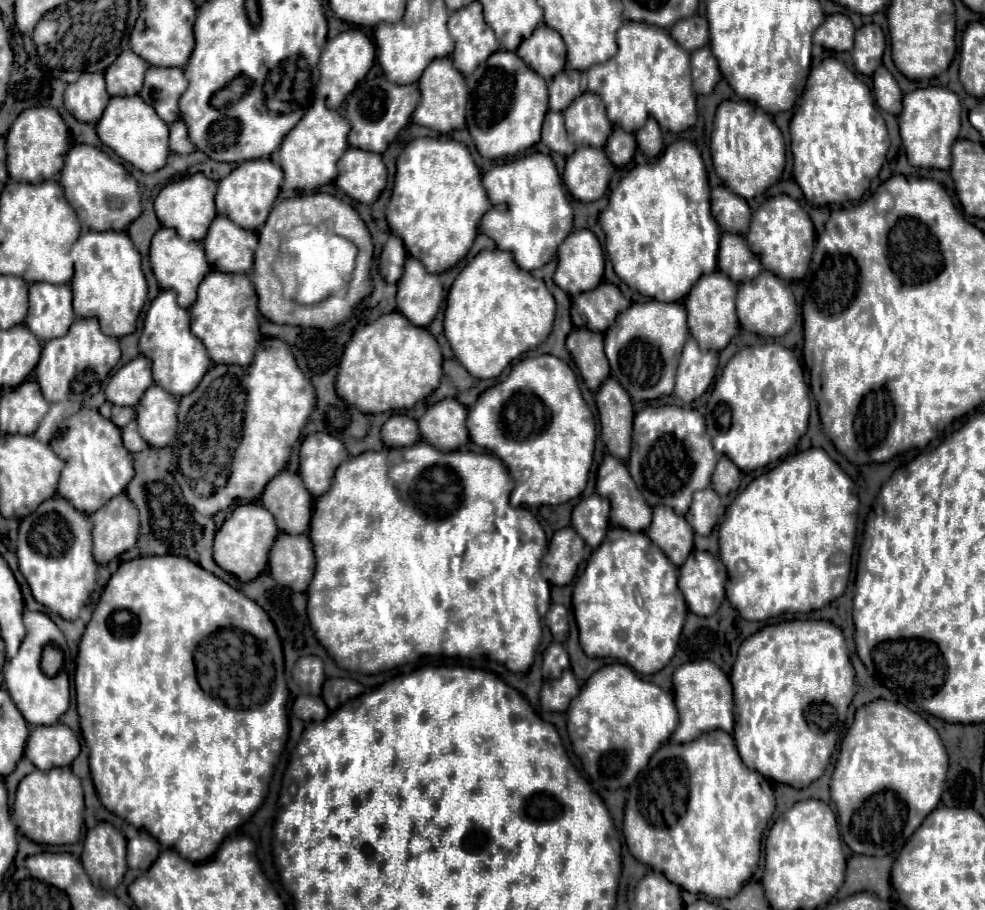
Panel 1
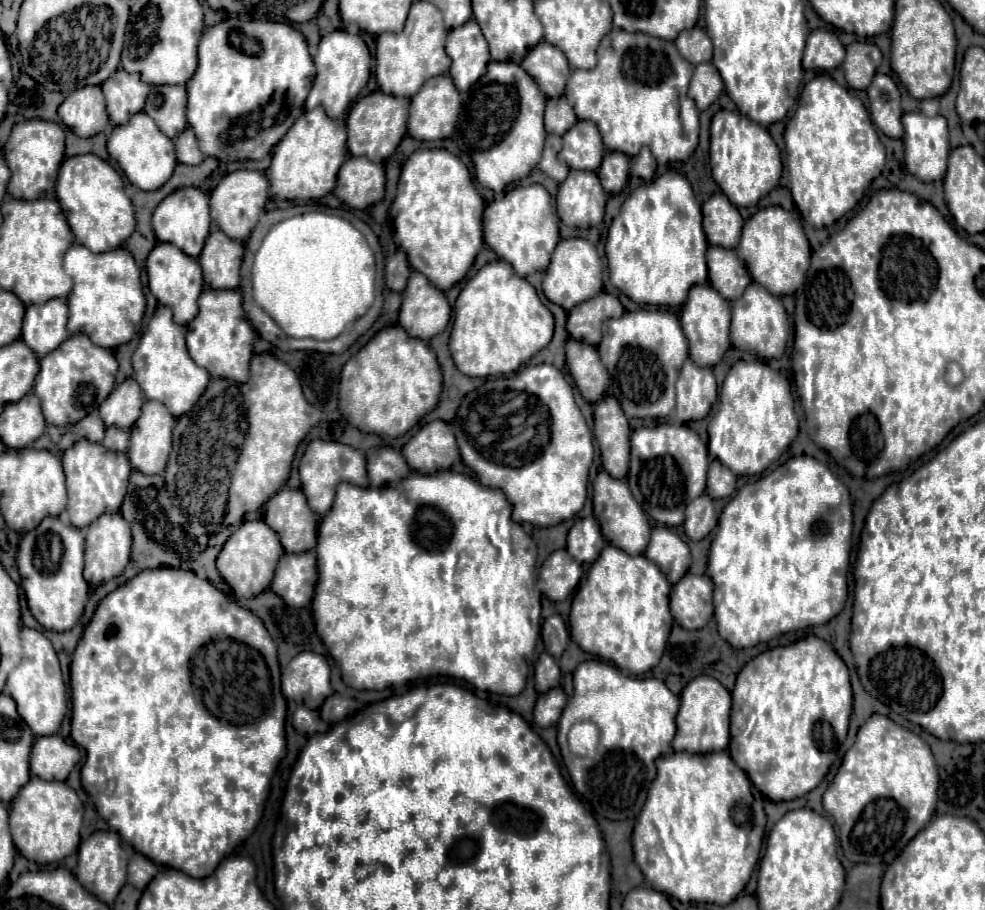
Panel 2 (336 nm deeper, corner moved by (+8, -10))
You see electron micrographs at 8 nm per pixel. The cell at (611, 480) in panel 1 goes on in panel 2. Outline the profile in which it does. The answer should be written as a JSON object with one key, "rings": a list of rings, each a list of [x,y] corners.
{"rings":[[[600,470],[596,480],[592,482],[592,502],[594,502],[594,516],[602,528],[604,538],[610,544],[628,550],[628,554],[642,554],[646,550],[650,538],[650,524],[646,520],[644,510],[636,506],[636,500],[632,498],[628,484],[624,480],[616,480],[606,470]]]}

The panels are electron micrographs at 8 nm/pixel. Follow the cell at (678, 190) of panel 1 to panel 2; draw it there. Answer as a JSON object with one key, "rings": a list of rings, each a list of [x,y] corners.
{"rings":[[[668,170],[652,182],[632,190],[630,196],[624,200],[620,214],[612,220],[606,238],[610,282],[636,304],[678,308],[684,304],[684,298],[688,296],[688,290],[692,286],[708,282],[707,248],[708,242],[702,230],[700,204],[694,198],[690,182],[680,172]]]}

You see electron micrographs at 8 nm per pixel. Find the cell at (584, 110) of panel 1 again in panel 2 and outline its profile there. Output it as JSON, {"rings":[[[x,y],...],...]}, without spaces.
{"rings":[[[578,120],[576,126],[572,126],[562,136],[562,142],[564,148],[560,152],[560,158],[564,158],[570,168],[598,170],[604,156],[604,144],[594,122]]]}

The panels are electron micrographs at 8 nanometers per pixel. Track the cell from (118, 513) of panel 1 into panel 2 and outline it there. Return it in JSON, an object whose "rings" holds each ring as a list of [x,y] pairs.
{"rings":[[[120,512],[102,514],[96,522],[86,528],[86,552],[84,552],[84,578],[88,584],[102,584],[122,574],[130,560],[130,524],[122,518]]]}

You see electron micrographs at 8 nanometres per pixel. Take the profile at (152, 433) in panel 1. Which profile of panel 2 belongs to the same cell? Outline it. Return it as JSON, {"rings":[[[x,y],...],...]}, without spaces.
{"rings":[[[146,400],[142,414],[130,430],[128,458],[142,474],[160,474],[172,450],[172,428],[176,418],[164,410],[162,402]]]}

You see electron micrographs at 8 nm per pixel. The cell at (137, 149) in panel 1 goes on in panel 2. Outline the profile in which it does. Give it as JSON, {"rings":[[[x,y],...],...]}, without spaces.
{"rings":[[[134,114],[126,124],[116,126],[108,134],[108,154],[120,164],[126,178],[140,190],[158,190],[174,172],[176,152],[172,140],[160,132],[156,122],[148,114]]]}

